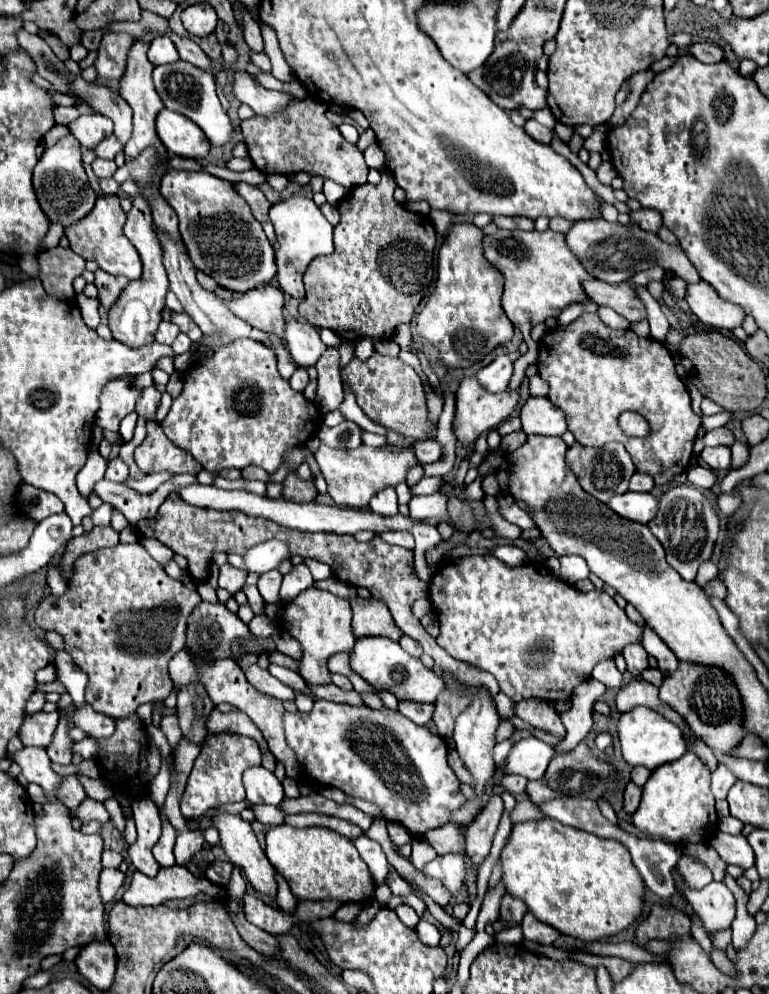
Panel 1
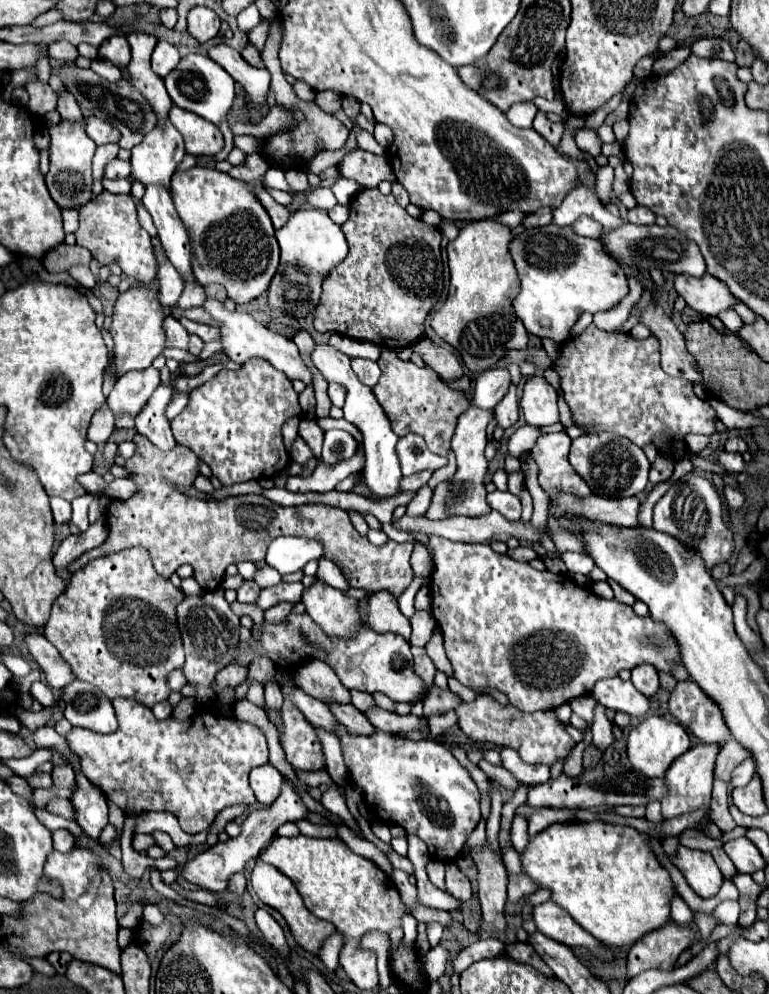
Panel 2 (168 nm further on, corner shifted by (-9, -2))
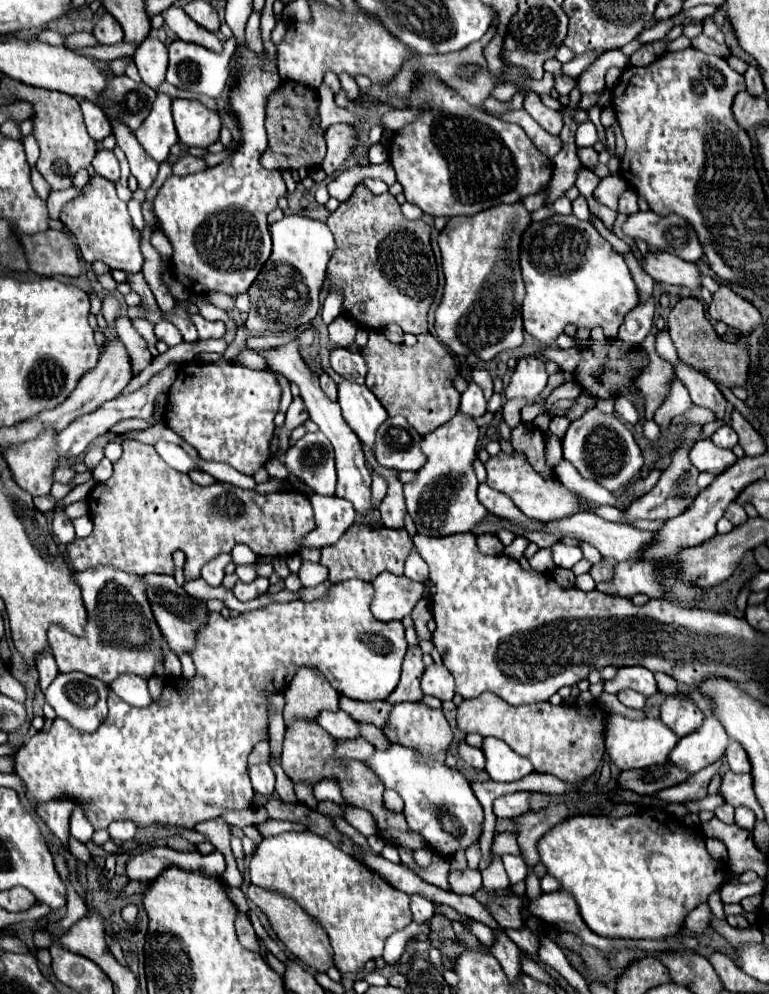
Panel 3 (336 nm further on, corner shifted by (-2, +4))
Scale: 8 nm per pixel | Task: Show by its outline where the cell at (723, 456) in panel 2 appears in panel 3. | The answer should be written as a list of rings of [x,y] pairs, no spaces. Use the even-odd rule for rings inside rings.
[[[710,439],[696,441],[696,445],[690,451],[690,461],[698,467],[698,471],[710,471],[720,475],[730,465],[736,463],[736,455],[730,449],[716,447]]]

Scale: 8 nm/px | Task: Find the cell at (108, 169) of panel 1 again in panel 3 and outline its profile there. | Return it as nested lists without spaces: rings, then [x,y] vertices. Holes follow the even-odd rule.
[[[100,149],[92,161],[92,167],[98,175],[102,175],[108,181],[118,181],[120,177],[120,167],[118,167],[118,159],[112,151]]]

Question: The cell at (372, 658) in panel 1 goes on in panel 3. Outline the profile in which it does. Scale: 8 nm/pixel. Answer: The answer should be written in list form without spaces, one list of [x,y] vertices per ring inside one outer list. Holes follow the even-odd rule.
[[[350,579],[310,603],[270,603],[262,609],[246,611],[236,619],[210,613],[200,645],[192,653],[196,675],[192,681],[176,681],[180,689],[164,687],[162,697],[146,709],[122,705],[114,691],[108,693],[108,717],[94,733],[74,729],[64,719],[54,719],[48,731],[38,731],[28,745],[16,753],[16,775],[28,789],[32,805],[46,799],[68,797],[84,803],[94,829],[106,829],[112,821],[132,819],[138,827],[166,823],[194,829],[198,823],[216,819],[224,809],[246,809],[252,805],[254,791],[246,773],[248,755],[264,739],[268,729],[268,709],[264,691],[280,693],[294,677],[296,667],[316,665],[332,687],[346,697],[360,701],[386,699],[400,681],[402,649],[408,649],[404,625],[400,621],[382,623],[370,613],[372,585]]]

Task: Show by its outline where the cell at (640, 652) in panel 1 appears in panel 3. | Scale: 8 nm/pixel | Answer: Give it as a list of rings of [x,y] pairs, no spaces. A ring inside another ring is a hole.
[[[634,665],[634,667],[620,667],[614,681],[612,683],[606,683],[604,691],[608,693],[618,693],[620,689],[634,689],[646,697],[654,695],[658,691],[656,687],[656,679],[652,675],[652,671],[648,671],[646,667],[640,667],[640,665]]]

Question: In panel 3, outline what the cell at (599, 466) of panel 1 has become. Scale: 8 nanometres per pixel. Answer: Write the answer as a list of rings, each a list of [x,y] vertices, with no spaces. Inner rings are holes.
[[[590,409],[580,419],[570,423],[562,439],[562,451],[564,459],[570,461],[584,479],[592,479],[612,493],[630,485],[644,465],[642,451],[632,431],[628,431],[616,415],[604,415],[598,409]]]

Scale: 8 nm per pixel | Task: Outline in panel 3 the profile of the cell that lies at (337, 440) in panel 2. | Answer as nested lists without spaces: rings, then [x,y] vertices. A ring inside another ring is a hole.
[[[322,431],[306,433],[284,455],[290,473],[304,481],[318,495],[334,495],[336,467],[332,457],[332,443]]]

